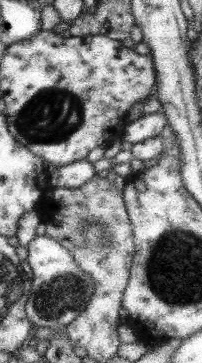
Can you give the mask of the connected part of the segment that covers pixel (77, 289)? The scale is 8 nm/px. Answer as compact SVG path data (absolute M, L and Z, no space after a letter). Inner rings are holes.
M46 234L35 235L26 249L26 262L32 270L31 287L24 307L26 318L36 328L64 329L87 306L92 296L92 279L78 268L67 249Z

